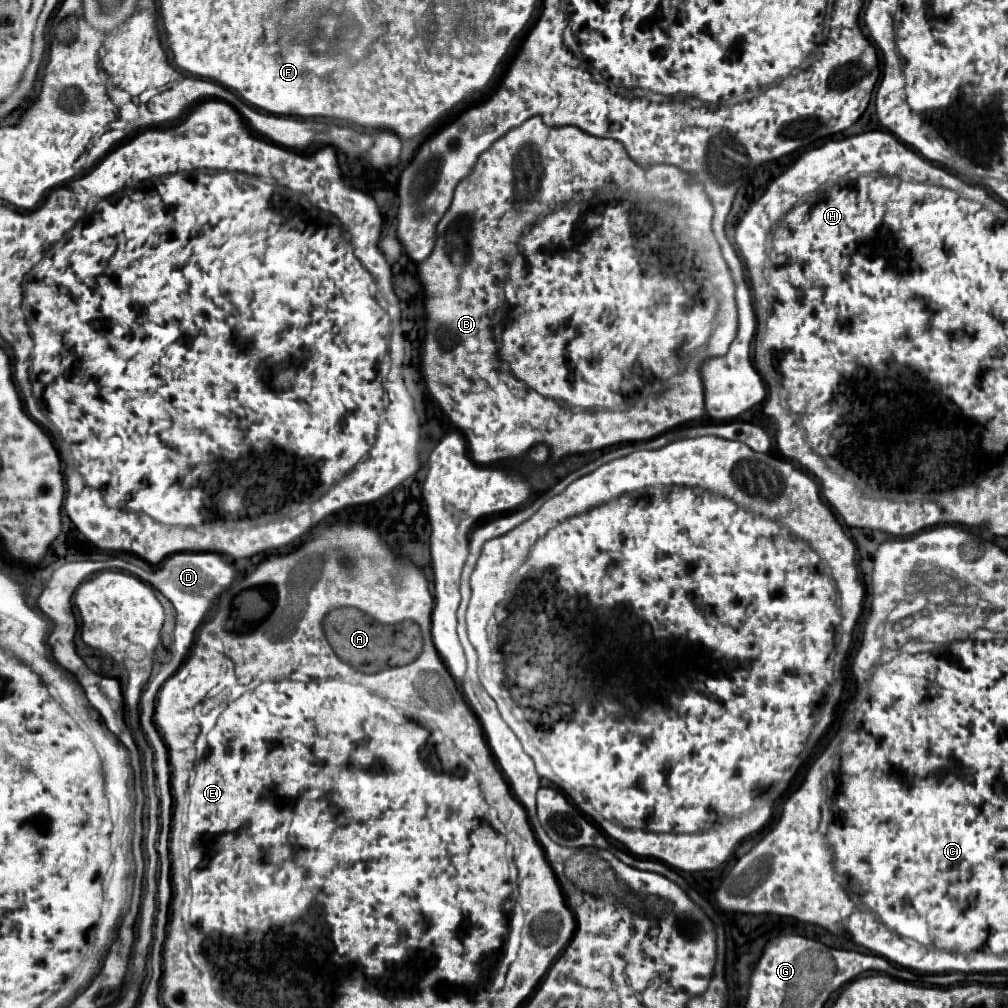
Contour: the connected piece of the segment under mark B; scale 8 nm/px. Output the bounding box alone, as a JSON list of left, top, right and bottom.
[418,117,738,465]

